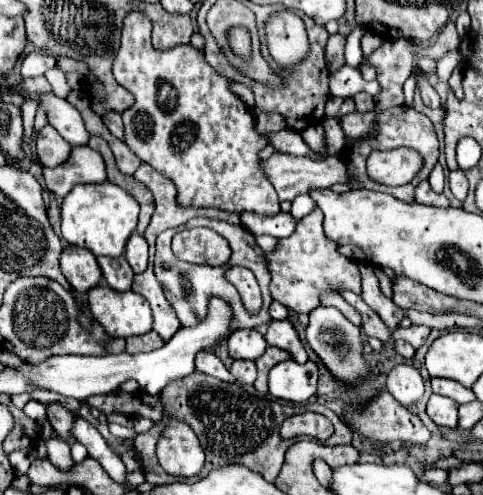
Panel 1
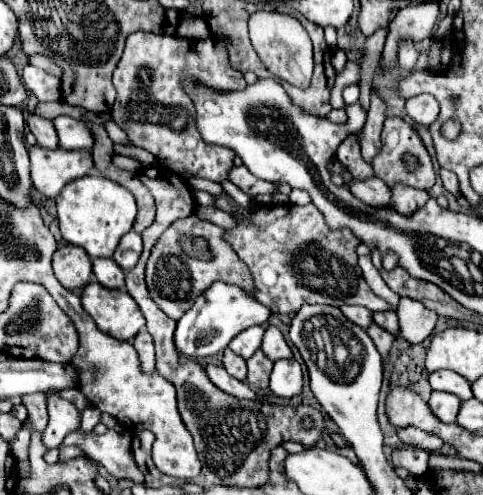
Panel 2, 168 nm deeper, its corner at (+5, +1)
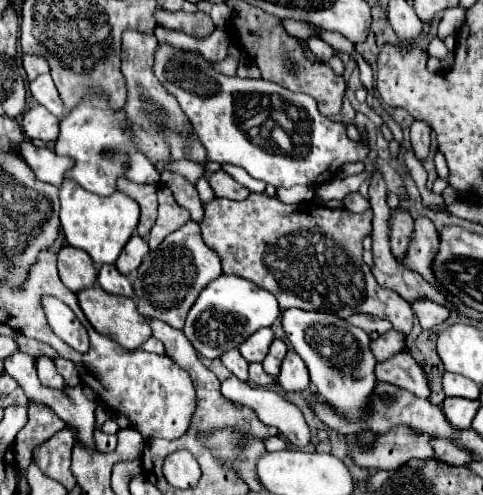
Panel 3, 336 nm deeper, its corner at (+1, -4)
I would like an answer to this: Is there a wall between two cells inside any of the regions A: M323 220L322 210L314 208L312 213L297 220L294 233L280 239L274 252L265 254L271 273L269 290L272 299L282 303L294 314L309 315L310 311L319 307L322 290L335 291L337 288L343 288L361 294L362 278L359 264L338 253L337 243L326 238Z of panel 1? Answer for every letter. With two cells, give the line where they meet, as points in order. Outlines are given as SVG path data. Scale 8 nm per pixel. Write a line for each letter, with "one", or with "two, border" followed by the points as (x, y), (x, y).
A: one

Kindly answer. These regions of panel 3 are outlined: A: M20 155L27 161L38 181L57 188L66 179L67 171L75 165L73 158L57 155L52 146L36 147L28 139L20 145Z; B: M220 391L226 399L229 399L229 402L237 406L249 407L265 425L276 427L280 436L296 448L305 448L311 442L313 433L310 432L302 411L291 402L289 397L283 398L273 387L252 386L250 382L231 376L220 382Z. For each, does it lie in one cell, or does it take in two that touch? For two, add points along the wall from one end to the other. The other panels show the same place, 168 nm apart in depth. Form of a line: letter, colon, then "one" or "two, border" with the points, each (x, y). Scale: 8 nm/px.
A: one
B: one

